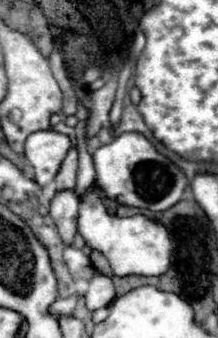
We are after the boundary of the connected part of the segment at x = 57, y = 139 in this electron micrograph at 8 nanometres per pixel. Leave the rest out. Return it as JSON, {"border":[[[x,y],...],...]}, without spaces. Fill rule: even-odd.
{"border":[[[55,130],[33,132],[27,136],[25,160],[33,166],[35,182],[39,186],[45,186],[55,178],[59,170],[59,162],[63,160],[63,154],[67,154],[69,148],[71,148],[71,140]]]}

